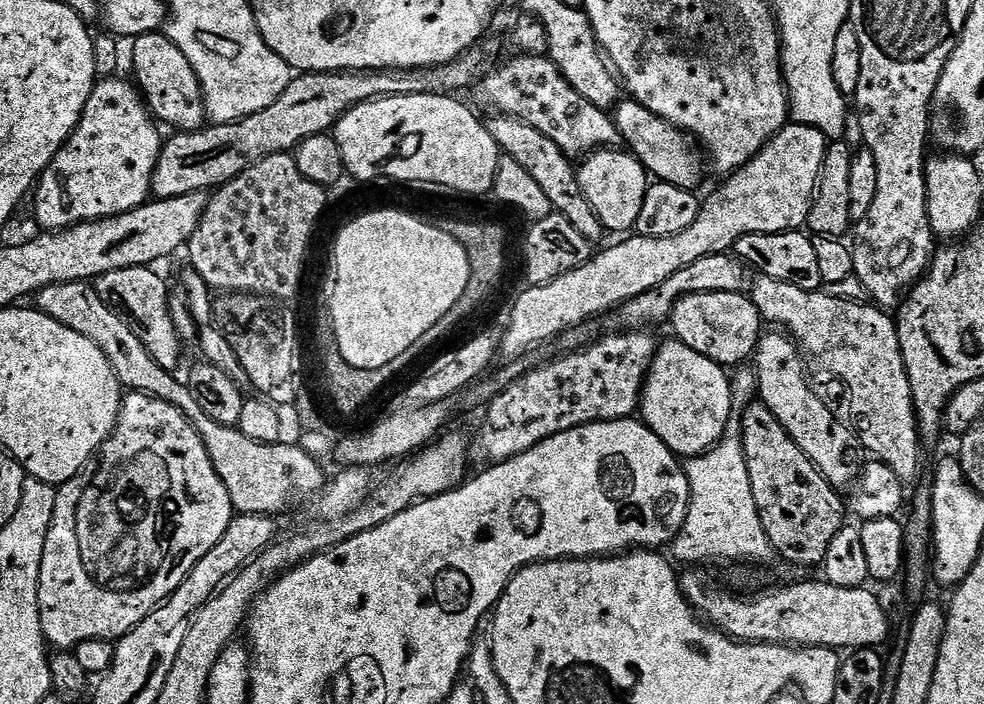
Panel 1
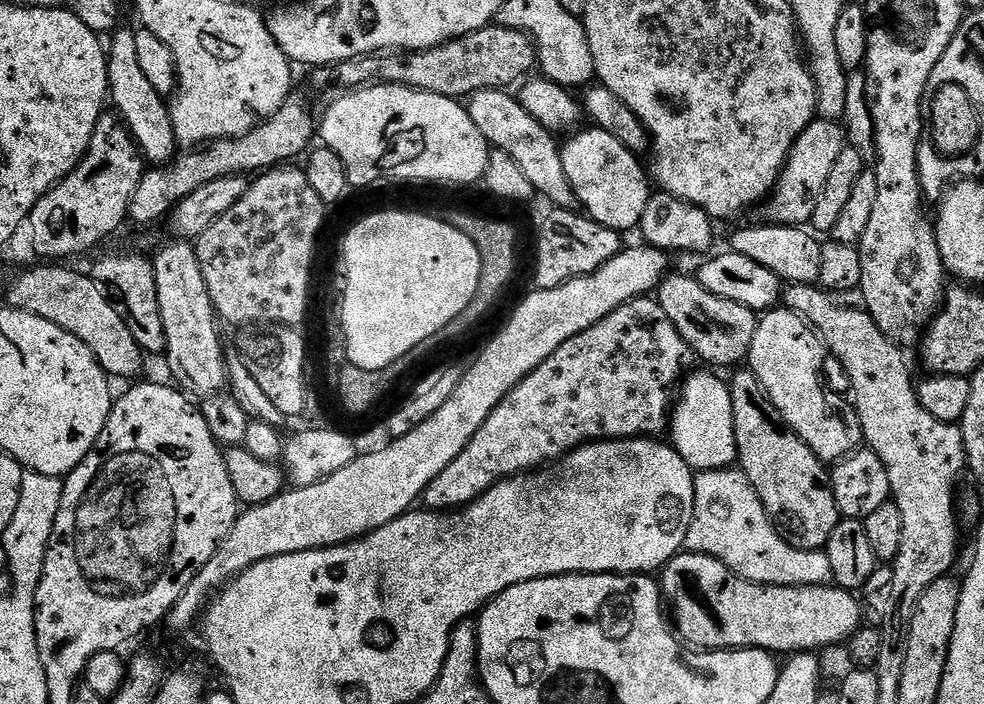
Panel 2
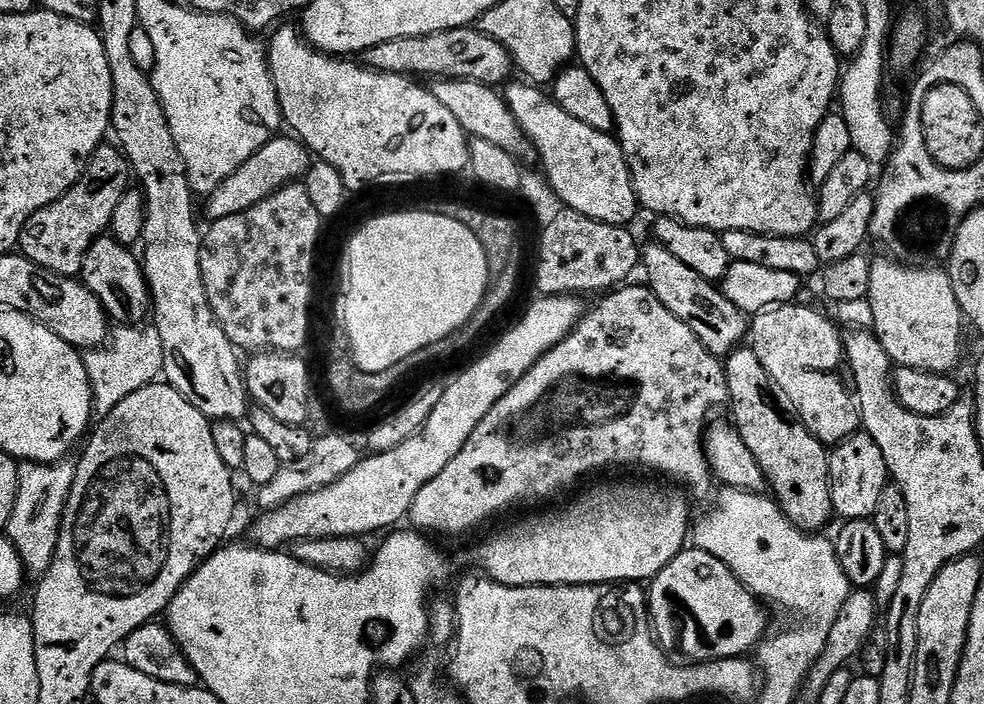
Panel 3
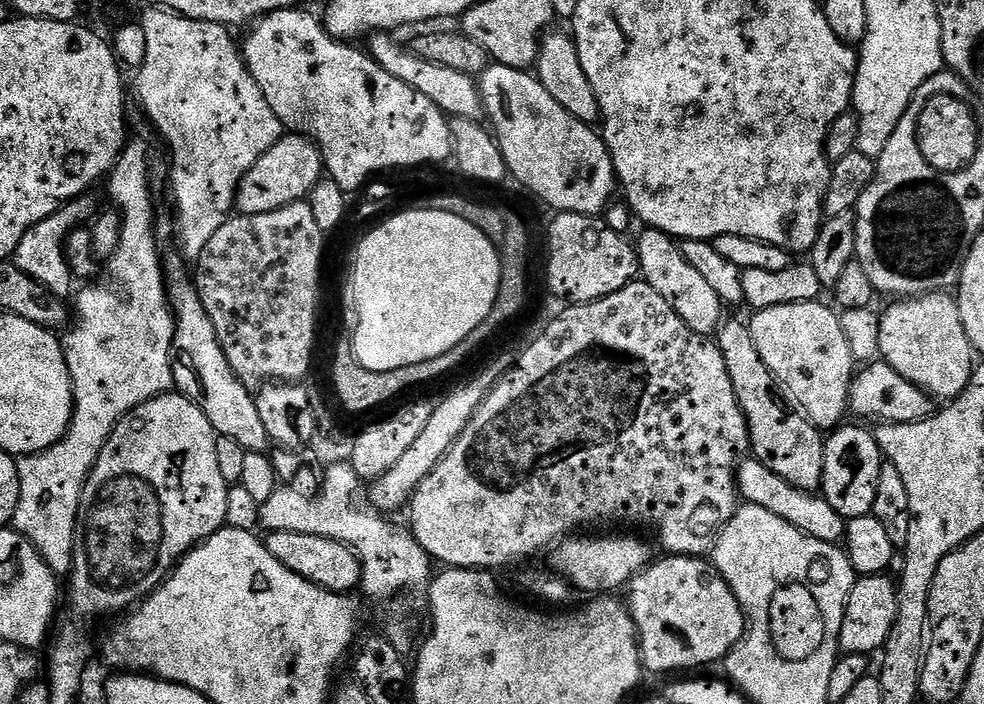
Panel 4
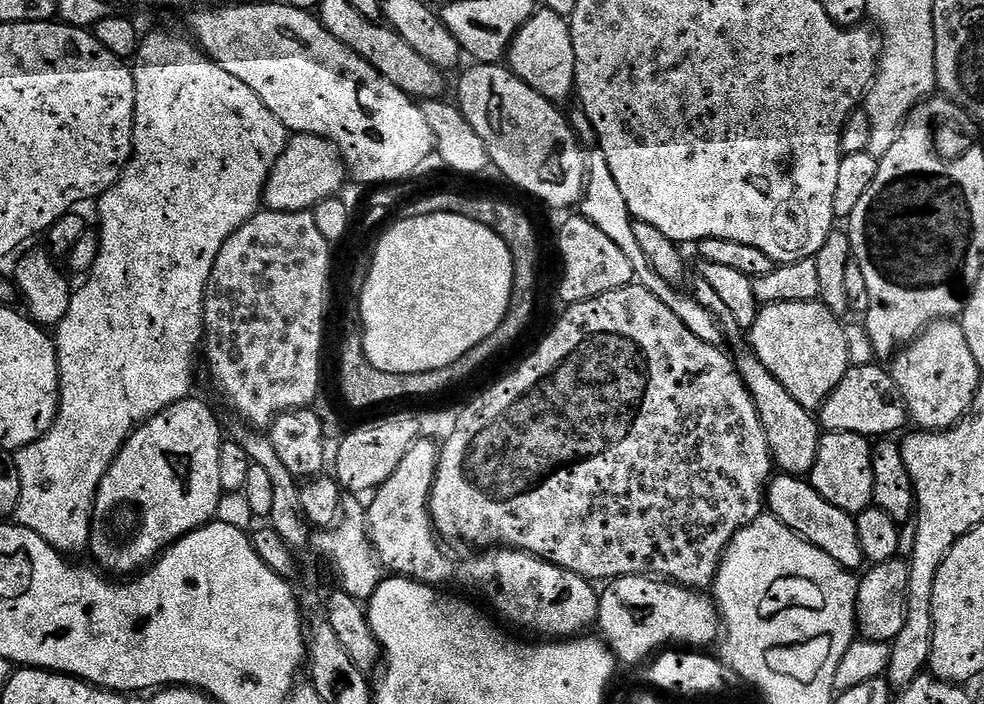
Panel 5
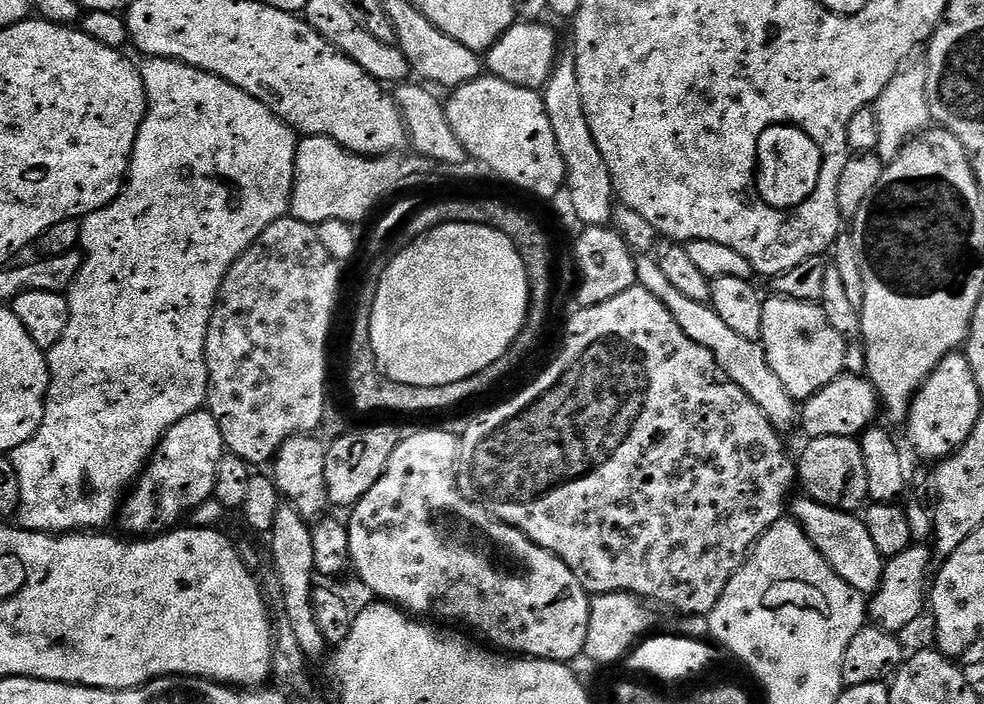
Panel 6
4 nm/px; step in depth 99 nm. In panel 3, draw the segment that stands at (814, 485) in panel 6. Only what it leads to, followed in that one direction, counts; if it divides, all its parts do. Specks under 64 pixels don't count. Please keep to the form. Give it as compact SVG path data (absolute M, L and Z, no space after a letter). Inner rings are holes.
M861 430L849 440L831 449L828 457L828 481L830 482L830 498L833 513L841 521L866 520L874 514L874 506L878 506L878 498L890 477L886 458L882 458L882 450L878 450L878 442Z

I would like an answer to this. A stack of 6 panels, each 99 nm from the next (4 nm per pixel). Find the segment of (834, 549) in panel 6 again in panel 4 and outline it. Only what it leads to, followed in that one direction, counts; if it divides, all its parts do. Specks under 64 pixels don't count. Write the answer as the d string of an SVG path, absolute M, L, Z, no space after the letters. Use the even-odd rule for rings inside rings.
M744 458L739 461L736 470L736 486L744 504L762 506L762 510L770 510L778 518L790 522L790 526L794 526L800 532L805 532L807 536L827 542L836 542L843 537L846 531L845 517L839 516L825 502L823 495L813 494L811 491L788 484L755 458Z

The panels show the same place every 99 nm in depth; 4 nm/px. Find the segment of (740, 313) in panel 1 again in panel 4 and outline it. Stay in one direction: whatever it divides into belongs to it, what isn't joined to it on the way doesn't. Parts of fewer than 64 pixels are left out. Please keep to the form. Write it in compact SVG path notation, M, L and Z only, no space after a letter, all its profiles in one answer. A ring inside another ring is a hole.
M645 227L643 231L640 241L637 239L634 244L643 283L658 290L658 294L662 294L666 302L670 302L670 306L679 314L682 322L690 326L692 332L705 338L711 337L721 327L720 315L726 311L718 294L714 294L706 278L702 278L702 274L698 274L698 270L694 270L690 262L686 262L686 258L680 253L680 244L673 237L657 228Z

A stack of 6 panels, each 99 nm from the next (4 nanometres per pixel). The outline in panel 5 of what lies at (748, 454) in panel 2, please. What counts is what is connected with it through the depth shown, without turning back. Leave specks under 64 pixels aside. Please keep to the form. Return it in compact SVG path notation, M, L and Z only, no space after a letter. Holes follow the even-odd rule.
M723 302L716 304L716 308L708 309L712 317L719 322L723 339L732 340L733 346L736 347L736 369L740 371L740 377L744 379L746 390L754 398L754 406L758 410L760 421L766 432L766 442L772 451L775 467L781 473L790 476L807 477L814 466L814 458L818 454L822 435L817 417L809 409L794 402L786 386L782 386L782 382L778 382L778 378L774 378L774 374L770 374L766 366L762 366L760 359L750 351L746 343L745 329L740 328L738 322L734 322L734 314L730 314L730 309Z

